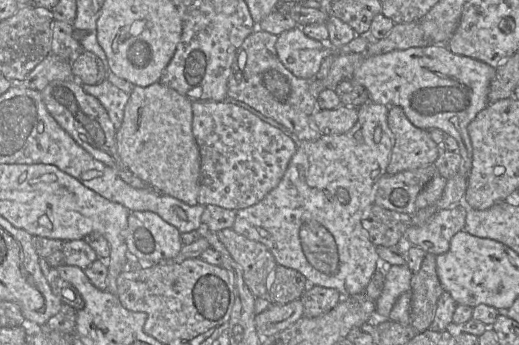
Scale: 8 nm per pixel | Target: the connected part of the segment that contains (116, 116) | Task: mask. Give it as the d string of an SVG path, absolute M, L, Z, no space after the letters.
M105 79L98 85L82 84L84 91L96 97L105 107L111 122L118 130L123 122L125 106L130 94Z

